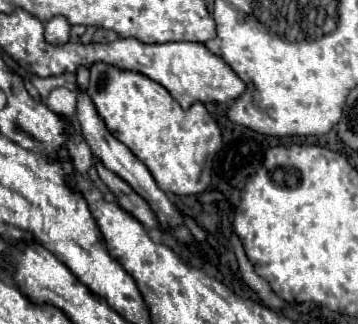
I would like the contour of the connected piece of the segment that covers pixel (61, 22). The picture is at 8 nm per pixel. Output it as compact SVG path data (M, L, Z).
M55 16L45 24L45 40L49 44L65 44L69 40L71 24L65 16Z

